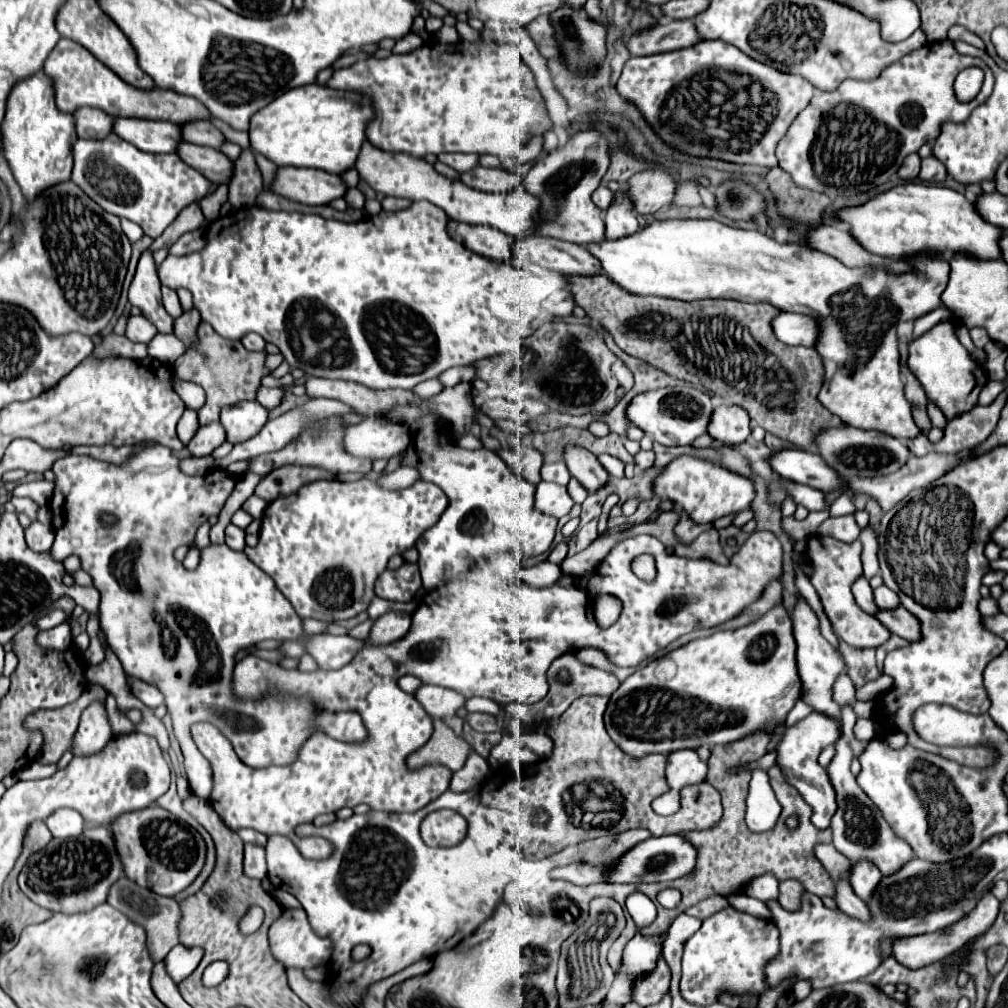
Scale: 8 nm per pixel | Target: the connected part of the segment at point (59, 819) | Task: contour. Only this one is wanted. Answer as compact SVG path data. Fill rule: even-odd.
M57 809L51 817L47 817L47 827L51 829L53 837L77 837L83 833L85 821L73 809Z

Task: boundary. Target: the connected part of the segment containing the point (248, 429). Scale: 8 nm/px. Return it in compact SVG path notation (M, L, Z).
M241 401L221 409L221 425L227 431L229 443L241 443L257 435L267 423L267 409L257 401Z

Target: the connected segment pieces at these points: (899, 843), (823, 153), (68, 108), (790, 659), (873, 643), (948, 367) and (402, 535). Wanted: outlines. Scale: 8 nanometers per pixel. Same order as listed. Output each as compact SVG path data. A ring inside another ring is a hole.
M841 737L835 743L835 757L831 759L831 763L827 767L827 773L829 773L835 793L837 793L837 813L831 819L833 845L839 853L847 855L853 861L871 861L873 865L877 865L881 869L881 873L885 877L889 877L889 875L897 873L899 869L903 869L903 865L913 861L915 853L913 853L911 845L905 839L901 839L891 829L891 825L883 819L877 805L859 789L855 777L849 771L851 759L853 759L853 751L851 751L849 743Z
M945 39L943 43L929 43L929 45L923 45L921 49L915 49L915 51L911 51L909 55L905 55L903 59L895 61L893 65L889 65L889 67L881 73L881 77L877 77L877 79L873 79L873 81L845 79L835 91L831 91L831 93L817 93L817 95L811 99L811 103L809 103L809 105L797 115L797 119L791 123L791 127L789 127L787 133L785 133L785 137L779 141L779 145L777 145L779 167L791 175L791 179L793 179L793 183L795 183L797 187L803 187L803 189L809 189L809 191L835 193L835 195L841 195L841 197L851 197L851 195L857 195L857 193L867 193L869 189L873 189L873 187L883 185L885 181L889 181L889 177L891 177L893 173L897 173L897 169L901 167L901 163L903 163L903 159L905 159L907 155L915 153L915 151L917 151L921 145L925 145L925 143L933 145L935 139L937 139L939 133L941 133L941 125L943 125L943 123L947 123L947 121L951 121L951 123L963 123L963 121L971 115L971 111L973 111L977 105L981 105L981 103L991 95L991 91L993 91L993 73L991 73L991 69L987 67L985 61L981 61L981 59L977 59L977 57L961 55L961 53L955 49L955 45L953 45L951 39ZM969 65L977 65L979 69L985 71L985 83L983 83L979 95L977 95L973 101L969 101L969 103L959 103L959 101L955 99L955 93L953 93L953 81L955 81L957 73L963 71L963 69L969 67Z
M61 39L59 45L47 57L45 67L51 77L55 77L55 101L63 113L75 113L79 107L97 107L113 117L135 117L135 119L157 119L157 121L171 121L175 125L185 125L191 121L209 121L213 115L209 109L195 97L181 95L175 91L165 89L135 89L127 85L121 77L117 77L109 67L97 61L83 45Z
M775 605L761 619L757 619L757 621L745 625L745 627L739 627L739 629L733 629L733 631L717 631L717 633L713 633L709 637L695 639L695 641L691 641L691 643L667 653L665 657L655 659L649 665L637 669L611 695L607 711L605 711L605 729L607 729L609 737L631 757L641 757L645 753L663 753L665 755L665 753L675 751L675 749L697 749L701 745L727 745L727 743L733 743L733 741L741 741L741 739L745 739L745 737L749 737L749 735L753 735L757 731L763 731L763 729L767 729L767 733L773 735L773 731L785 721L787 713L793 709L793 705L799 699L801 699L801 679L799 679L799 673L797 673L797 663L795 663L793 623L791 623L791 617L785 611L785 607L783 605Z
M811 537L807 541L807 549L805 555L811 561L811 585L815 587L821 603L823 603L823 611L829 617L833 631L839 639L843 639L847 645L855 647L855 649L865 649L865 647L879 647L889 639L889 631L887 627L883 627L883 623L877 617L867 615L857 603L855 597L851 593L853 583L863 575L863 567L861 567L861 541L853 541L853 543L843 543L837 539L829 539L829 537Z
M951 321L939 323L927 333L923 333L919 339L911 341L907 363L915 377L921 381L927 397L931 397L931 401L935 401L943 409L947 419L953 419L959 413L965 413L967 409L975 407L977 395L987 383L983 367L959 343L959 339L955 337L955 325Z
M359 479L359 481L351 481L351 483L345 483L345 481L313 481L313 483L305 485L303 489L299 489L299 493L293 493L289 497L279 497L279 499L271 501L267 505L267 509L263 513L261 531L259 531L259 543L257 543L257 547L245 547L245 553L259 569L263 569L267 575L271 575L275 579L275 585L289 599L289 603L293 605L293 609L297 611L297 615L301 619L313 617L313 619L321 619L321 621L329 621L329 623L341 621L341 619L351 619L351 617L359 615L361 611L365 611L369 607L369 603L373 601L375 581L387 569L387 561L393 555L401 555L407 549L411 549L415 545L415 541L423 535L423 531L439 521L445 507L447 507L447 495L435 483L429 483L429 481L417 481L411 487L405 487L405 489L399 489L399 491L385 489L373 479Z

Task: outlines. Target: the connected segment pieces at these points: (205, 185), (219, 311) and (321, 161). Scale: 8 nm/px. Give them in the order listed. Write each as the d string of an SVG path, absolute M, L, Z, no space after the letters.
M115 133L103 141L77 139L73 145L73 157L75 165L71 179L109 213L141 225L151 239L157 239L175 221L181 209L211 193L211 181L197 169L189 167L181 157L143 153Z
M419 201L413 203L409 209L387 213L381 211L375 217L357 221L357 223L343 223L335 219L323 219L319 215L303 215L303 213L287 213L287 211L271 211L263 209L259 205L253 205L249 209L241 209L235 215L221 217L213 221L207 227L207 243L201 251L183 255L183 257L167 257L161 263L159 279L163 285L171 289L189 289L193 293L193 303L201 313L201 321L207 321L219 335L227 339L241 339L247 333L259 333L267 343L273 343L283 353L285 361L293 369L303 369L307 375L313 377L325 377L325 379L345 379L361 383L369 389L413 389L421 381L433 379L439 373L459 367L459 365L471 365L473 361L479 361L483 357L491 357L505 351L505 339L523 341L529 337L543 321L545 321L545 309L543 309L543 279L525 277L519 269L515 269L509 263L493 263L487 257L481 257L465 245L457 243L449 235L449 221L451 217L443 213L443 209Z
M319 83L295 87L255 113L249 129L251 149L279 167L317 167L337 175L351 169L365 143L369 121L377 119L379 113L377 109L361 109L359 103L339 95L329 97L327 91L329 87Z

